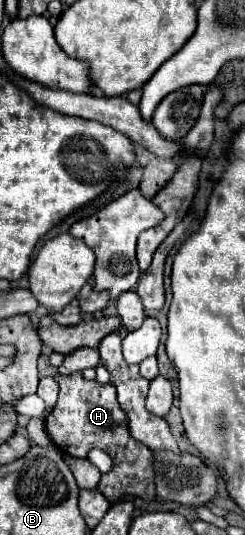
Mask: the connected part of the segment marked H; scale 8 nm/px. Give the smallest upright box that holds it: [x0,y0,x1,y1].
[46,373,156,503]

